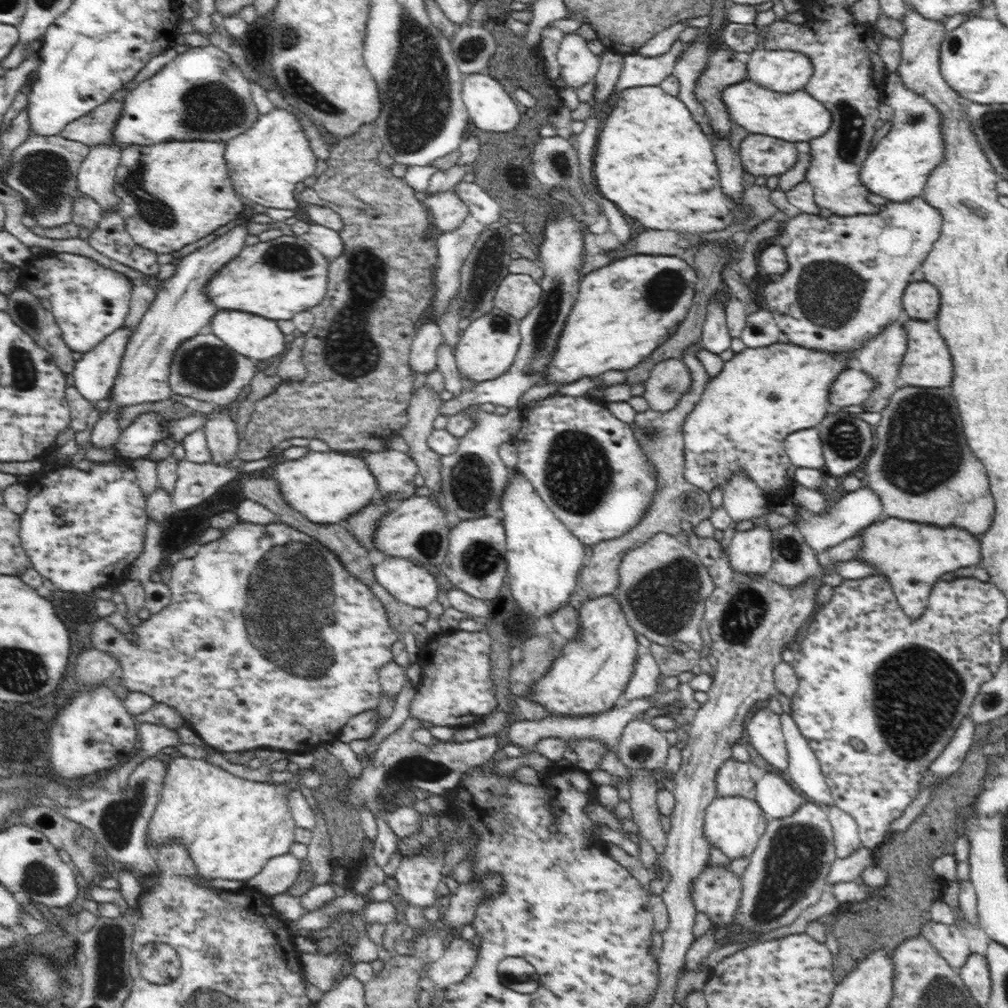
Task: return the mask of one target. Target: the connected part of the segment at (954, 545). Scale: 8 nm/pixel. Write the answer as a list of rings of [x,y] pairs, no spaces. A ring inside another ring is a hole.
[[[884,516],[857,533],[864,546],[856,559],[873,564],[876,576],[892,582],[894,595],[907,618],[916,620],[928,608],[928,600],[936,582],[942,575],[954,573],[958,568],[975,568],[982,556],[980,539],[960,527],[938,527],[909,520]]]

